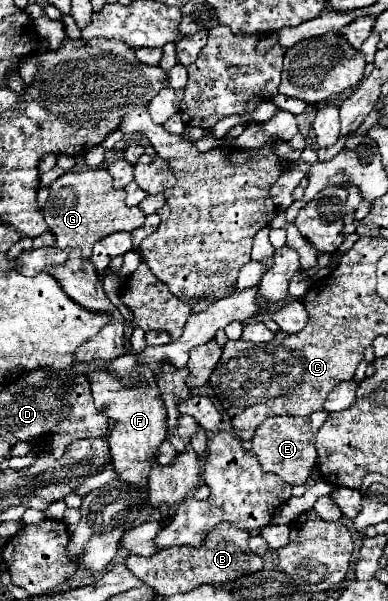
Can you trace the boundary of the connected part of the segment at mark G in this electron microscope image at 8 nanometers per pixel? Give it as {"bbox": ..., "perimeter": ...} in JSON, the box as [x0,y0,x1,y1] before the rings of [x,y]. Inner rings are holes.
{"bbox":[43,167,145,259],"perimeter":[[[103,167],[61,175],[49,187],[49,201],[43,209],[43,217],[55,235],[55,245],[59,249],[79,247],[83,259],[91,257],[91,249],[99,239],[117,231],[133,231],[145,223],[145,213],[139,207],[127,207],[125,191],[113,187],[109,171]]]}

